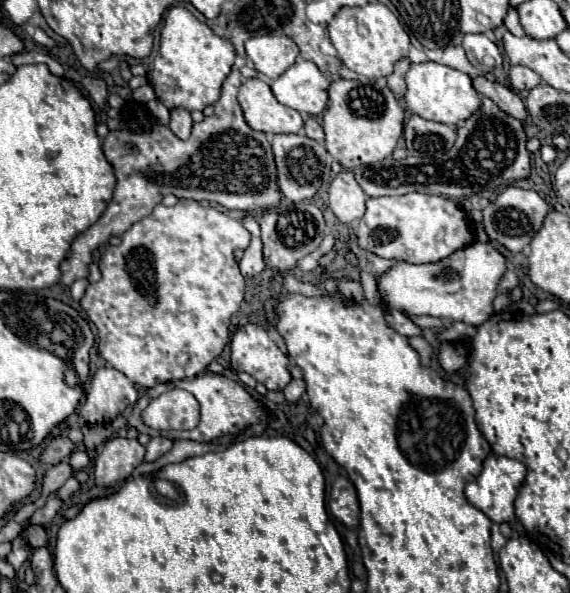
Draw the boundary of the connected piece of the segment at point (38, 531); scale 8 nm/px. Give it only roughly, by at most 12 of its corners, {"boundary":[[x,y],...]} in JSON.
{"boundary":[[31,525],[25,545],[31,549],[43,547],[47,535],[41,525]]}

